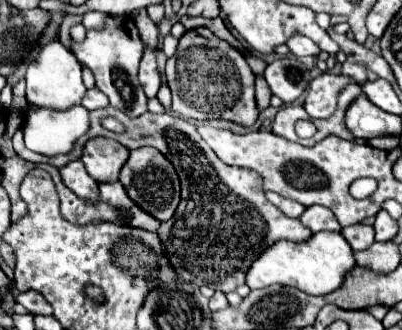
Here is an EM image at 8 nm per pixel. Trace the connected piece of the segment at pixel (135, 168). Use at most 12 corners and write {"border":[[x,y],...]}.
{"border":[[151,147],[131,151],[119,181],[159,221],[179,205],[179,177]]}

